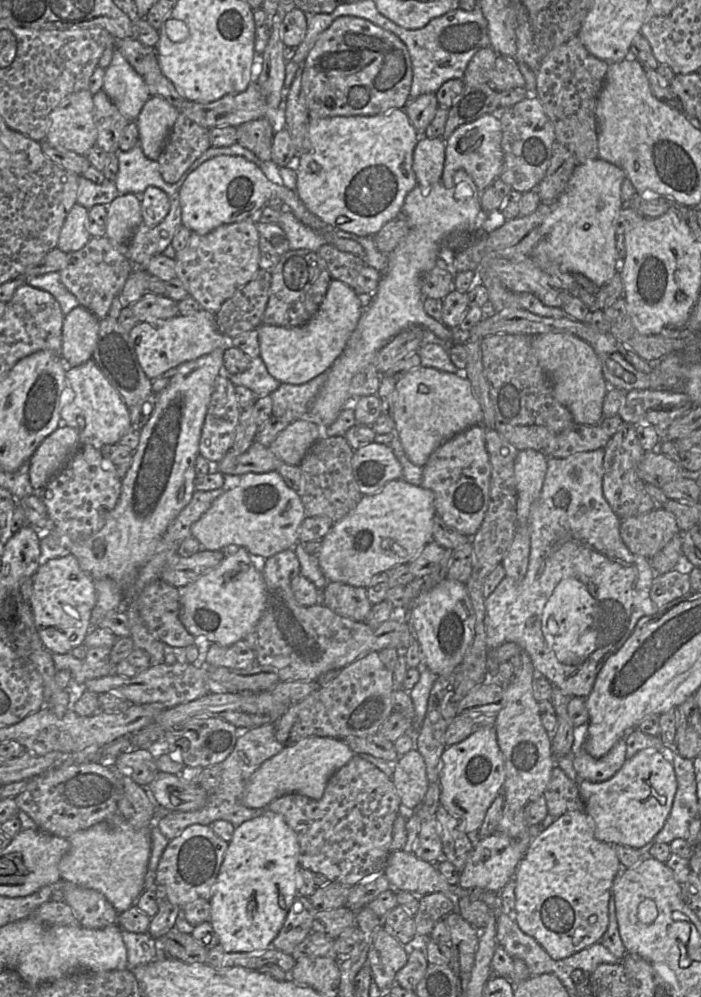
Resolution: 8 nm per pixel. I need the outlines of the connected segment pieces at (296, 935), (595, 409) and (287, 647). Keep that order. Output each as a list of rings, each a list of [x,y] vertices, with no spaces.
[[[297,895],[271,947],[291,955],[296,946],[312,932],[315,914],[316,909],[309,898]]]
[[[550,332],[533,336],[532,346],[540,367],[552,384],[555,398],[570,411],[574,422],[600,425],[607,381],[602,363],[591,345],[571,333]]]
[[[285,549],[266,558],[260,570],[266,583],[267,600],[263,615],[256,628],[258,638],[255,663],[276,673],[282,682],[317,681],[326,673],[339,671],[370,652],[379,652],[385,648],[407,649],[413,640],[416,640],[408,623],[406,610],[398,611],[395,617],[378,626],[369,626],[363,621],[357,622],[339,616],[323,604],[300,605],[291,589],[291,581],[300,575],[300,563],[292,549]]]

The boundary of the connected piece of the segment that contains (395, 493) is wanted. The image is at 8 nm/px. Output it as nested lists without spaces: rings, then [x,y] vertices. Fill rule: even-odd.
[[[404,479],[391,480],[375,494],[363,495],[357,506],[347,516],[335,522],[321,540],[317,557],[325,578],[328,582],[367,588],[377,574],[411,562],[426,544],[433,541],[433,518],[436,514],[434,500],[432,490],[410,484]]]

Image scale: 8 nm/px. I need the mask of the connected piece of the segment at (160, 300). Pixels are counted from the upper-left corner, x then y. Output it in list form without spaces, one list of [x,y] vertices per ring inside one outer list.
[[[145,292],[142,297],[130,305],[139,322],[154,322],[169,319],[179,314],[177,302],[164,295]]]

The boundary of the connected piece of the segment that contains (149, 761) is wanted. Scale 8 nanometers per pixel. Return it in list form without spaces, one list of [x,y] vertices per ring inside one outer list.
[[[146,749],[121,753],[116,758],[114,766],[140,786],[148,786],[159,772],[155,758]]]

